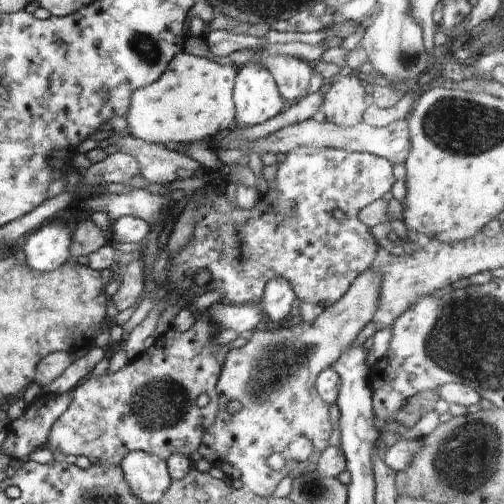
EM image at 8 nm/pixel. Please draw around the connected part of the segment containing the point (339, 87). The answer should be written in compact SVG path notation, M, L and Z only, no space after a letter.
M353 74L331 85L320 108L326 120L338 126L355 127L362 122L367 107L364 80Z

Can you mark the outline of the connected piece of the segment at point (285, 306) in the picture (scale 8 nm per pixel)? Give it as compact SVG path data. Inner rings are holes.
M274 277L265 284L260 304L267 318L278 322L290 315L292 306L296 306L297 302L290 282L284 277Z

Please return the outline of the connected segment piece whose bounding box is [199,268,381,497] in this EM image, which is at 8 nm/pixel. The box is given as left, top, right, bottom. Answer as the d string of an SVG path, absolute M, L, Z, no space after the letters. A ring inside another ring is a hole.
M372 268L366 269L354 279L346 294L318 311L318 316L312 322L300 322L294 326L280 326L273 330L255 329L247 335L248 342L241 348L230 348L227 352L216 392L218 394L218 410L215 421L206 429L202 437L199 453L211 466L220 468L228 477L238 478L244 487L261 497L270 497L276 486L286 478L317 470L317 462L323 450L329 445L332 426L328 409L330 405L317 394L316 378L324 369L332 368L335 362L347 351L356 340L358 333L373 320L377 309L377 298L380 292L381 276ZM230 400L238 400L242 409L231 414L227 406ZM300 436L306 436L313 444L313 453L303 462L288 460L285 468L272 470L268 465L268 456L274 452L286 452L291 441Z

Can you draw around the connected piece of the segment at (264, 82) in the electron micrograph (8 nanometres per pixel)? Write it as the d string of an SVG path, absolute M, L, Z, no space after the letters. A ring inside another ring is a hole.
M248 63L237 70L233 101L236 123L246 127L266 122L287 106L273 74L262 63Z

